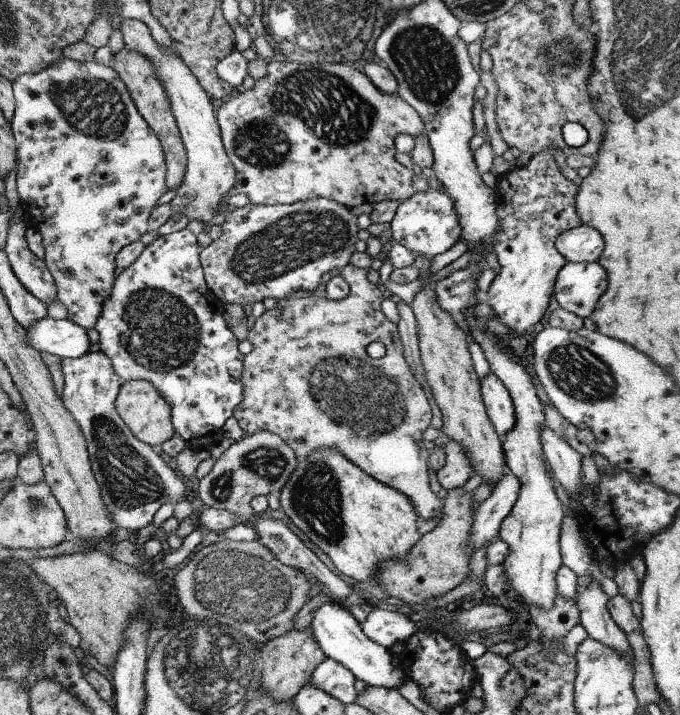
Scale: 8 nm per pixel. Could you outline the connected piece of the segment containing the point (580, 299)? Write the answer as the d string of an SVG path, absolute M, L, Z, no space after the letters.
M567 262L558 272L553 296L561 308L583 319L591 317L606 286L606 270L599 262Z

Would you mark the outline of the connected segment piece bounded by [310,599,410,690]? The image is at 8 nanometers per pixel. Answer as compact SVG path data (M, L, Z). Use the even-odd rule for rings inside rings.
M334 599L314 613L310 626L324 654L342 663L356 679L366 682L368 686L399 690L404 682L410 680L391 650L370 640L351 611Z

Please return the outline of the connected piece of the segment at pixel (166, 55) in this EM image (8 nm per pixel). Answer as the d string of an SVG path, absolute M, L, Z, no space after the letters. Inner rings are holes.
M124 20L117 22L116 28L122 32L126 50L140 52L152 62L152 68L168 96L168 102L170 102L170 108L172 108L172 114L186 150L186 174L182 186L178 188L176 196L170 202L170 210L172 213L183 214L189 221L204 222L208 231L214 215L218 213L217 209L220 207L222 198L232 190L236 183L235 169L222 143L216 114L217 104L208 97L196 76L192 74L192 70L186 66L175 50L162 48L152 38L150 28L144 22Z

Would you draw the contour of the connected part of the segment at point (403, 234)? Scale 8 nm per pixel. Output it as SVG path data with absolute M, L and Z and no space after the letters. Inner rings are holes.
M443 189L416 192L398 206L393 222L390 222L393 228L393 240L398 240L412 253L422 252L430 258L447 252L460 241L462 236L454 204L456 202L452 200L452 196L448 196L448 192Z

